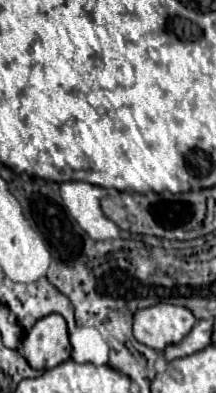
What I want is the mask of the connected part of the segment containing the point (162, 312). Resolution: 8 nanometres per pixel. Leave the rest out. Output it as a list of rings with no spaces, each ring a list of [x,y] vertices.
[[[160,302],[134,314],[134,338],[160,352],[166,344],[180,342],[194,324],[194,314],[184,306]]]

